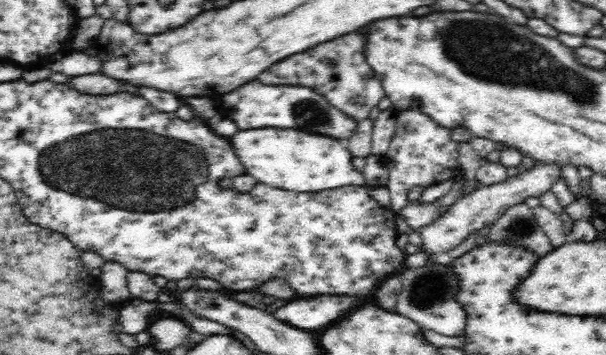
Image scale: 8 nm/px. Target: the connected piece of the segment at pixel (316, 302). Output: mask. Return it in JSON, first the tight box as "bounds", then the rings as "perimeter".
{"bounds":[273,295,371,331],"perimeter":[[[325,295],[305,297],[297,301],[287,301],[285,307],[280,307],[273,316],[287,325],[302,329],[303,331],[322,331],[334,319],[339,319],[365,301],[371,300],[369,296],[339,297],[338,295]]]}

